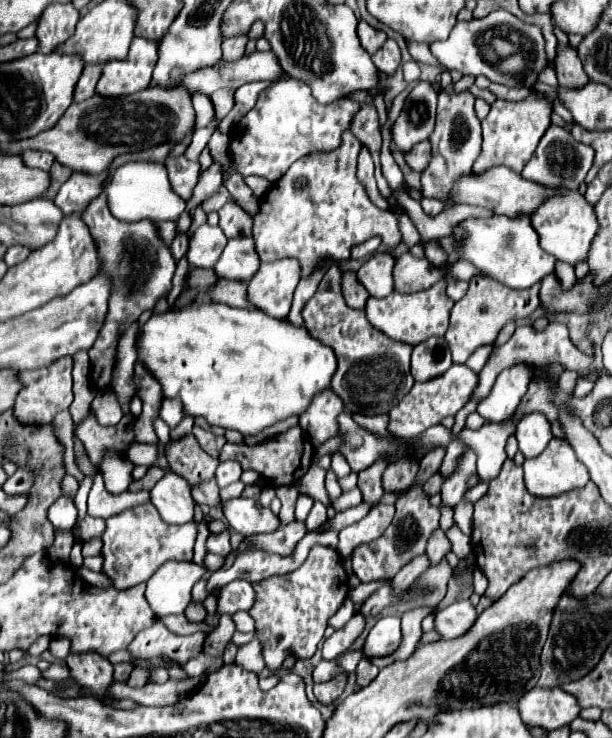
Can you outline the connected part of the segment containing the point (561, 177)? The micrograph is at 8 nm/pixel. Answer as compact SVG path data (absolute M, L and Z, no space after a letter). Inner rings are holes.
M551 125L543 139L539 141L539 147L535 149L535 155L531 157L531 161L525 165L521 177L527 181L535 181L541 183L545 187L565 187L565 189L579 189L579 185L585 181L587 171L593 165L593 155L595 151L589 145L583 145L579 141L573 139L573 135L569 133L569 129L565 127L557 127Z

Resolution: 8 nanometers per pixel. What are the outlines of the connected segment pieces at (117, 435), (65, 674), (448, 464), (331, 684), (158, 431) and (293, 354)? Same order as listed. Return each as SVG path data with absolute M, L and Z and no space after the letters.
M93 413L81 421L75 435L83 441L93 467L99 471L99 463L109 451L123 451L133 441L133 417L123 417L115 427L101 427Z
M54 663L47 670L42 671L42 676L45 679L65 679L69 677L69 668L63 663Z
M453 439L447 447L445 447L445 457L443 457L443 463L439 467L439 475L443 479L447 479L455 469L457 469L457 463L459 463L459 455L463 455L467 451L467 445L461 441L461 439Z
M339 673L335 675L331 681L325 681L325 683L315 683L313 685L313 695L319 703L323 705L329 705L333 701L339 699L339 695L343 693L345 689L345 681L347 681L347 675L345 673Z
M159 417L157 419L153 419L153 429L155 429L155 435L157 435L157 439L159 439L159 443L161 445L165 445L167 443L167 439L171 439L171 429L167 427L167 423L163 423Z
M213 301L169 307L165 313L153 313L139 329L135 347L137 361L159 381L163 397L181 397L185 415L205 417L209 425L235 429L243 435L257 435L281 419L303 413L315 393L329 389L331 375L337 367L331 347L313 339L309 331L273 319L263 311L227 307Z

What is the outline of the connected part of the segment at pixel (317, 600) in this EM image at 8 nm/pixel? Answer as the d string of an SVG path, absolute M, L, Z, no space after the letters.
M319 543L311 547L309 557L299 569L257 581L253 587L257 591L257 601L249 615L255 619L257 637L263 643L265 665L271 671L281 669L289 655L295 659L313 657L327 629L327 619L337 613L349 593L349 583L339 553L333 547Z

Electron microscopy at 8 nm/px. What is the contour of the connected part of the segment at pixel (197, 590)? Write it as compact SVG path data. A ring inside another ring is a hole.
M207 571L202 578L194 585L192 589L192 602L202 602L209 595L206 590L206 584L212 572Z

